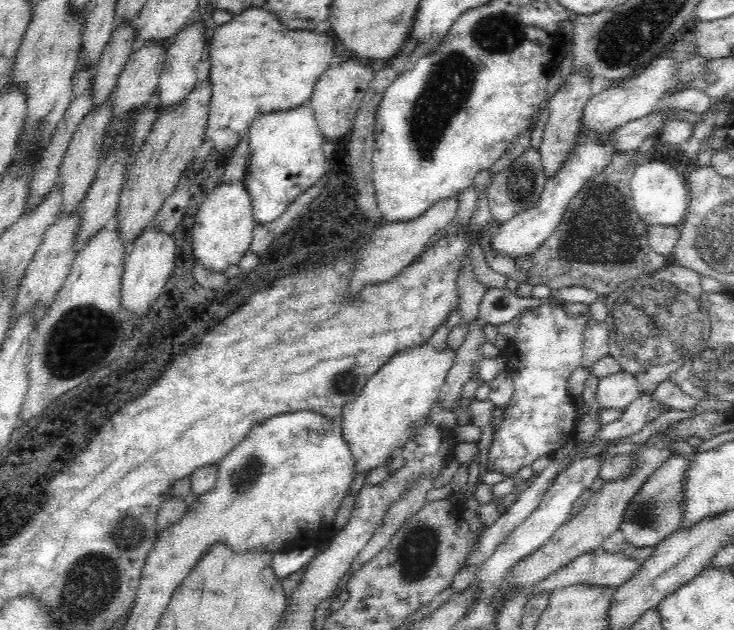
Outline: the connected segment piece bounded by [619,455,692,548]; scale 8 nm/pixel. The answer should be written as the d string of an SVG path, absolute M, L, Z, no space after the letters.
M676 455L656 469L639 488L624 511L619 529L627 542L638 548L655 547L661 540L680 529L682 504L684 504L684 474L692 455Z

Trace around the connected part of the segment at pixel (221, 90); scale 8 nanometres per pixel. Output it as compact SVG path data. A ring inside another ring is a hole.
M262 8L243 10L208 34L209 78L212 87L204 142L212 140L212 155L236 146L259 115L291 110L304 103L322 72L334 62L334 38L312 30L276 30L280 24Z

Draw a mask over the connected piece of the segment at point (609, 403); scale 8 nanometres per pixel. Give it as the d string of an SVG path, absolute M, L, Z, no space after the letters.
M621 371L600 379L594 395L600 407L624 410L639 394L638 380Z

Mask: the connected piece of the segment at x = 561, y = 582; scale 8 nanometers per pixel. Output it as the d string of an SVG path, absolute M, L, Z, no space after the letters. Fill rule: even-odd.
M601 545L598 548L594 548L594 550L590 550L590 552L586 552L586 554L582 554L582 556L578 556L568 566L562 568L562 570L551 574L547 580L540 582L536 587L532 588L532 592L528 593L528 596L537 595L542 591L552 592L557 588L576 586L576 584L610 586L617 589L635 575L635 572L641 567L642 563L626 557L624 553L608 553Z

